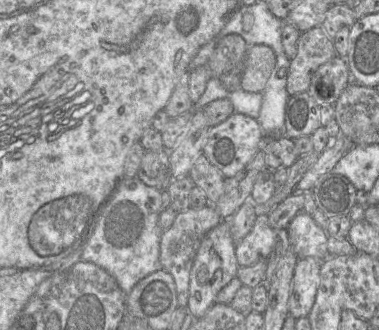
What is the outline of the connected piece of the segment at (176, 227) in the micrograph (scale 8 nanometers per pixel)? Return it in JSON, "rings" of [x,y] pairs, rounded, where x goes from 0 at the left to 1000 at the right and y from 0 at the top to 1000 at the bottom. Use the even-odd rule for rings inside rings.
{"rings":[[[546,618],[530,630],[496,630],[491,639],[470,645],[451,688],[427,703],[422,721],[422,797],[427,815],[449,827],[459,842],[470,927],[493,930],[501,821],[536,721],[586,667],[565,621]]]}

